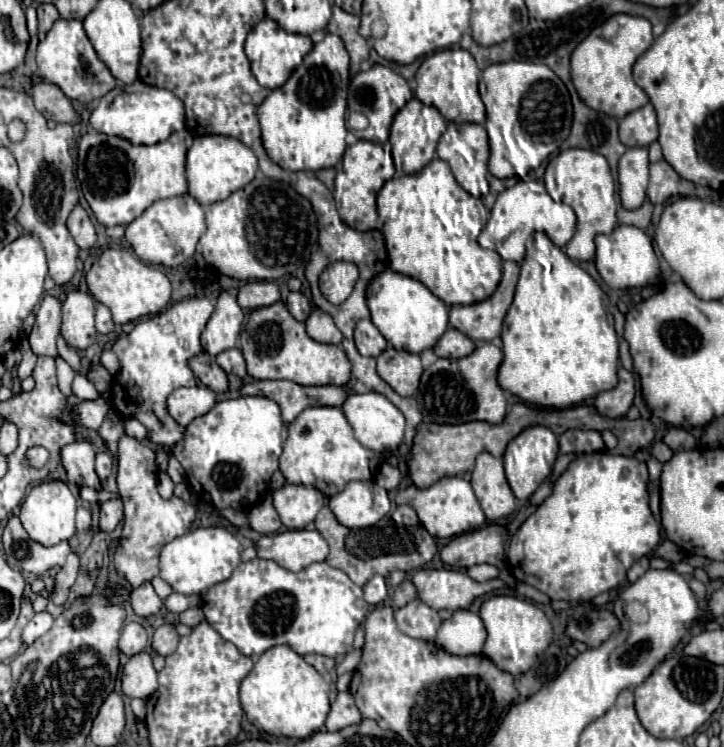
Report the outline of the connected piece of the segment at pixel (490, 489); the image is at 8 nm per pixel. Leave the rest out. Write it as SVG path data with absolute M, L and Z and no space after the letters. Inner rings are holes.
M481 453L471 475L471 485L489 521L499 521L513 513L515 497L505 481L503 459L493 457L491 453Z

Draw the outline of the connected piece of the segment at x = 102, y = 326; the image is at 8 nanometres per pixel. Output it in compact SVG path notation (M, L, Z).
M101 303L95 305L95 327L97 327L97 331L103 333L103 335L109 333L109 331L113 331L113 327L115 327L109 309L107 309L105 305L101 305Z

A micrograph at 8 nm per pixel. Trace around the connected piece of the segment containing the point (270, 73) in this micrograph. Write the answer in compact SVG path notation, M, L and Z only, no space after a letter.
M273 19L259 21L251 29L251 33L245 41L245 53L251 61L251 71L253 71L255 79L259 81L259 85L265 87L265 89L277 89L277 87L285 85L289 75L301 65L303 57L313 49L313 41L311 41L310 36L287 33Z

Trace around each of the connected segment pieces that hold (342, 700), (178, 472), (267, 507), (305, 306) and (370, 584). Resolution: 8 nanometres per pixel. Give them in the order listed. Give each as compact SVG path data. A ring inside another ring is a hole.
M345 691L345 693L339 693L335 697L325 727L329 731L339 731L339 729L345 729L349 725L357 725L361 721L363 721L363 717L353 701L353 695L349 691Z
M173 456L169 458L166 472L175 484L185 481L185 472L179 461L177 461Z
M265 497L259 505L255 505L253 509L249 509L247 513L251 527L261 533L261 535L269 535L269 533L277 533L281 529L281 521L277 511L271 505L271 497Z
M289 291L287 309L293 317L297 317L297 321L305 321L313 307L311 307L311 301L301 291Z
M373 575L365 585L363 585L363 597L367 603L377 605L387 597L387 587L385 587L385 579L381 575Z

